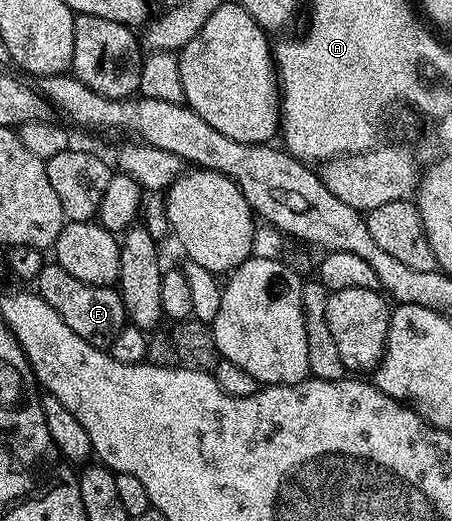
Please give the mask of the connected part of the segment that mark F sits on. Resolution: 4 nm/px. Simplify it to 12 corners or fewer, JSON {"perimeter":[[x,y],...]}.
{"perimeter":[[44,263],[37,291],[73,334],[107,350],[128,323],[114,287]]}

